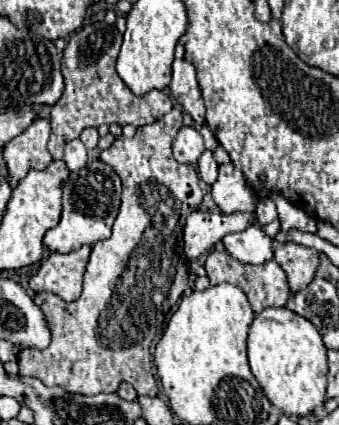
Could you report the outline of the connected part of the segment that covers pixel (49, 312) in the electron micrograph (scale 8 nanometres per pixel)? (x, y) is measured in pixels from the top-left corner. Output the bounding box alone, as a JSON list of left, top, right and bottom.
[19,107,201,397]

